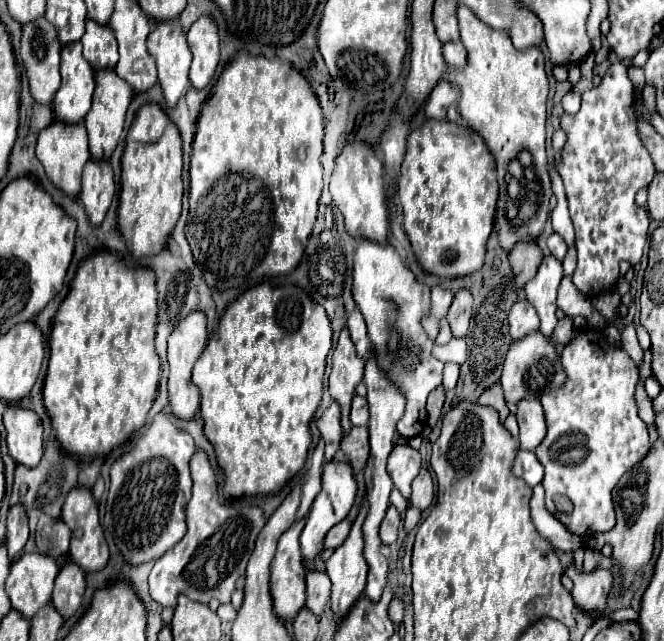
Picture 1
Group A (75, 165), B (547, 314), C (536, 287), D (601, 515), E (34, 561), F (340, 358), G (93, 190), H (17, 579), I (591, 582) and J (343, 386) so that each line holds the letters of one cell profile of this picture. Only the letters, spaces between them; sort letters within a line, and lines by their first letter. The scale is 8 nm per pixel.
A
B C
D
E H
F J
G
I

